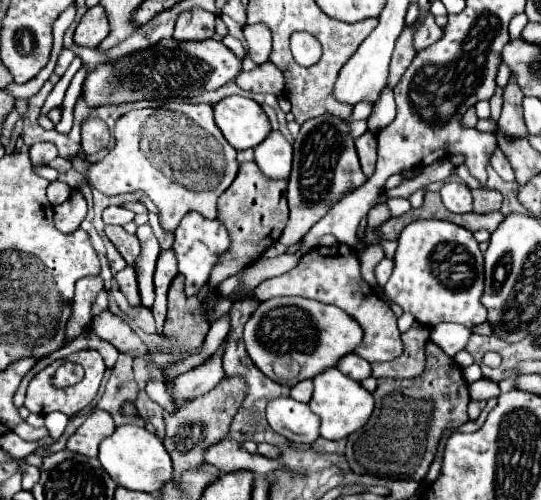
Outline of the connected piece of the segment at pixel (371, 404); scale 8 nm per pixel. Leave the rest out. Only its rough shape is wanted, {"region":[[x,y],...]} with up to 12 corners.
{"region":[[337,368],[315,376],[309,408],[321,436],[367,424],[375,398]]}

